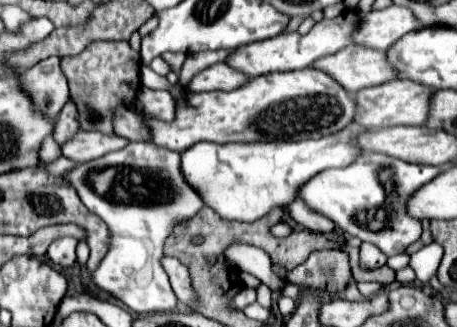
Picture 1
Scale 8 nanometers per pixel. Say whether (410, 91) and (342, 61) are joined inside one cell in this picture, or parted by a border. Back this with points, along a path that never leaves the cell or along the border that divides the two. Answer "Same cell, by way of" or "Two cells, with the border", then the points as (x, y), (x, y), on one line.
Two cells, with the border (354, 93), (363, 88), (378, 86), (379, 84), (399, 78)

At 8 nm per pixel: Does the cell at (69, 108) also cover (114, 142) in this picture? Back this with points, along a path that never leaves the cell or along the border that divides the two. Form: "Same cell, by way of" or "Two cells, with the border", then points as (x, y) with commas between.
Two cells, with the border (62, 147), (65, 144), (67, 144), (67, 142), (70, 142), (82, 129)

